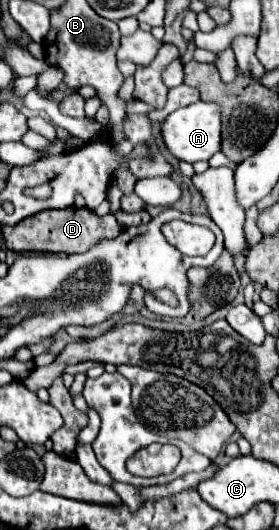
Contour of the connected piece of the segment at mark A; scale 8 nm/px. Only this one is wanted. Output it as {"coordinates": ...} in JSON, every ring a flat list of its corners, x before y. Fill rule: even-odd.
{"coordinates":[[197,101,193,105,173,111,163,121,163,141,167,149,187,163,209,161,215,153,221,151,221,107,213,101]]}

